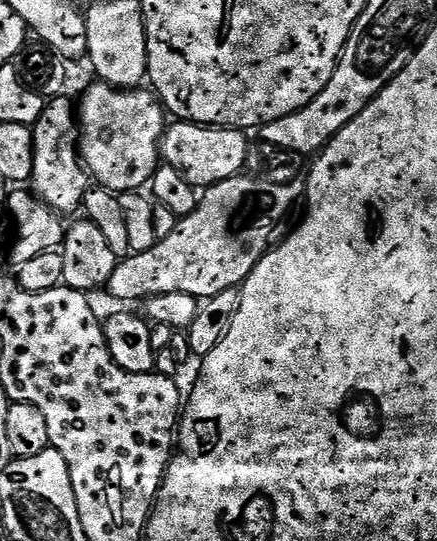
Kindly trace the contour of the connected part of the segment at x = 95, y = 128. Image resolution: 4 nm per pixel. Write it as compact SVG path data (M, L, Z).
M95 81L84 93L83 104L78 104L83 165L88 176L107 191L138 192L150 184L155 170L161 166L159 142L169 119L158 98L150 90L143 90L120 89Z

